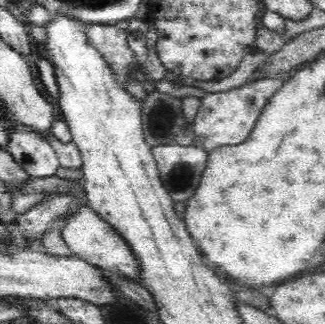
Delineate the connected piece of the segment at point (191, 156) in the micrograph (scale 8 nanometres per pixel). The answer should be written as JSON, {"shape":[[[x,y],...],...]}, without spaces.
{"shape":[[[172,142],[152,147],[152,154],[156,159],[160,180],[170,193],[170,198],[175,202],[187,201],[198,188],[209,152],[202,146],[182,146]]]}

